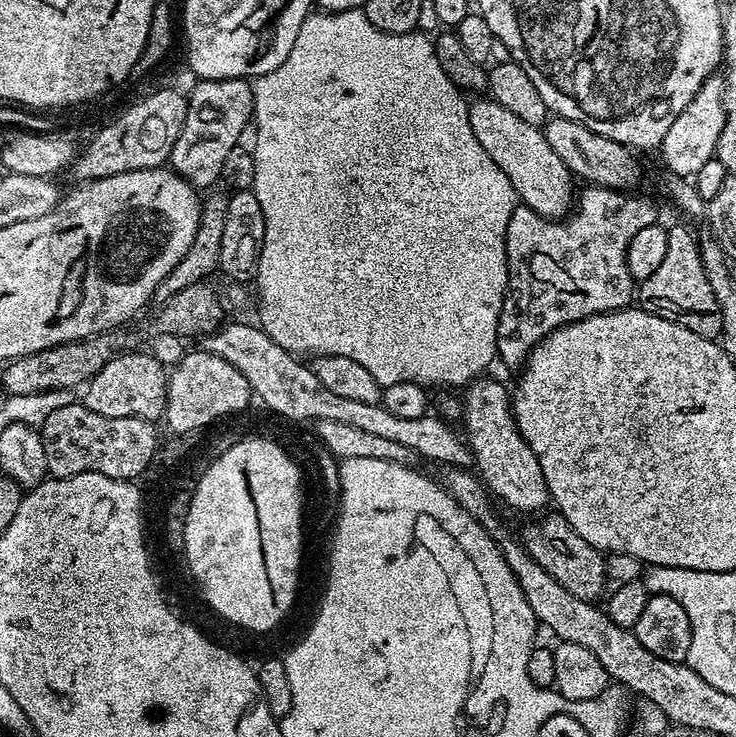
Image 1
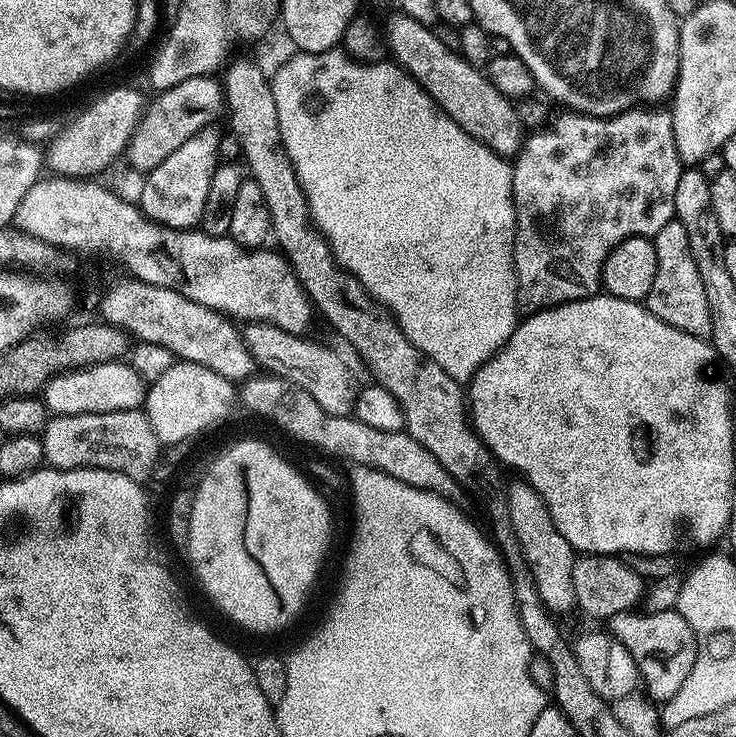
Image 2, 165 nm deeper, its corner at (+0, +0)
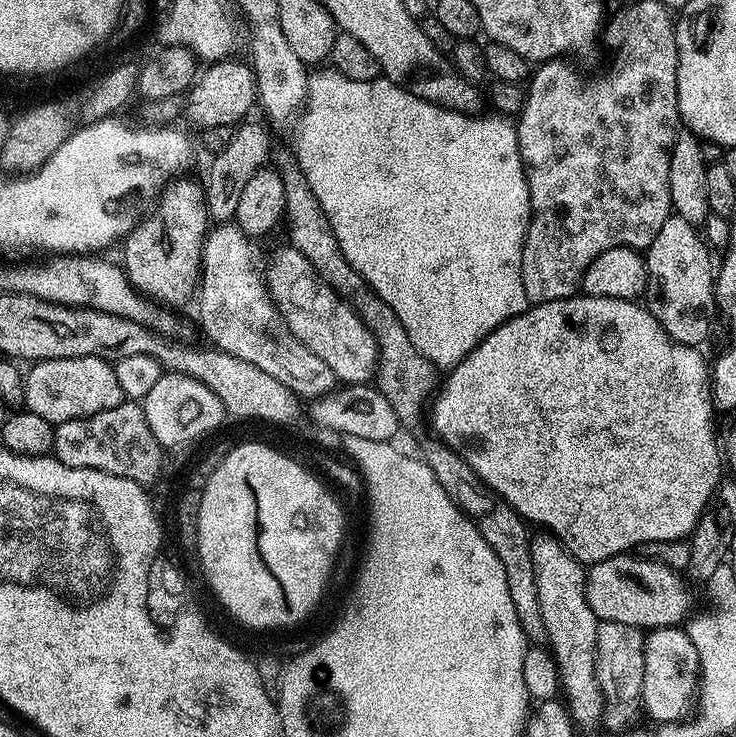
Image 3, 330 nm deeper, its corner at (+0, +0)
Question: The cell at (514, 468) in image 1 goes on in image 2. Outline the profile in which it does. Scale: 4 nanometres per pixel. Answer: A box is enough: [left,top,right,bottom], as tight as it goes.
[506,482,576,614]

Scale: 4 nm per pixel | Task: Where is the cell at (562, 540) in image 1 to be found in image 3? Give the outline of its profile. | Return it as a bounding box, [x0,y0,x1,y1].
[586,554,692,630]

